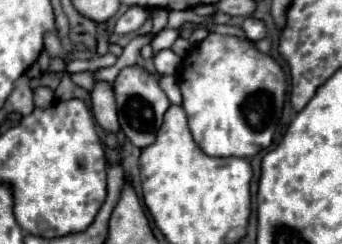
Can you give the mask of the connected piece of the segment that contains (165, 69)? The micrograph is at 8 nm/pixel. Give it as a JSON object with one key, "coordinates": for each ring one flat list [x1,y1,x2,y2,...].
{"coordinates":[[163,49,155,55,155,69,159,75,177,75,181,57,177,57,171,49]]}

